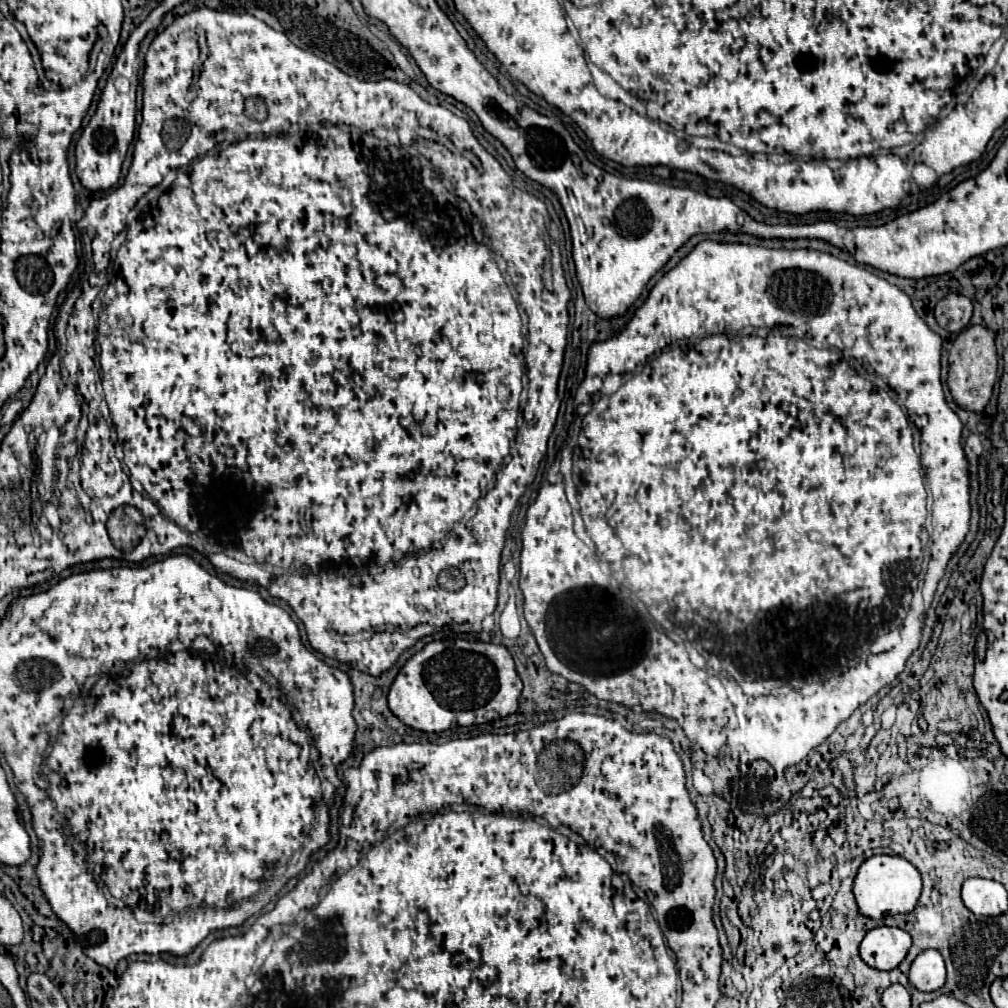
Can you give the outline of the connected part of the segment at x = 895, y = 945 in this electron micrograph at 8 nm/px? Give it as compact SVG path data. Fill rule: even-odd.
M876 927L860 943L860 957L868 967L890 971L906 957L912 939L900 927Z

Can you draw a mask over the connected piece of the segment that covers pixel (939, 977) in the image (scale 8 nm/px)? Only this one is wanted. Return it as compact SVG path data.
M924 949L912 961L908 979L918 991L940 989L946 981L946 967L944 967L944 959L942 959L940 951L938 949Z

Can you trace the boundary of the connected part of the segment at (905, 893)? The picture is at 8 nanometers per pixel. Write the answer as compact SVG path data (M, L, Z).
M874 855L866 859L860 865L858 875L854 877L854 885L852 885L852 893L856 899L858 911L872 919L882 919L882 917L898 915L898 913L910 913L916 907L920 891L922 891L920 873L916 871L914 865L910 865L906 859L898 855L894 857Z

